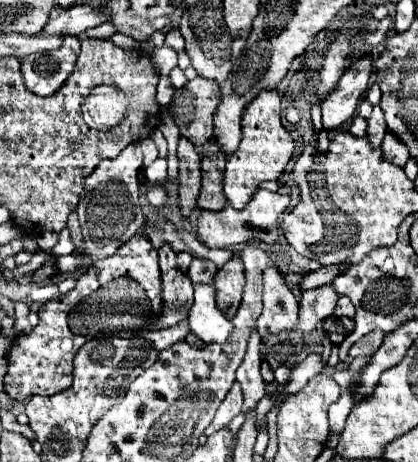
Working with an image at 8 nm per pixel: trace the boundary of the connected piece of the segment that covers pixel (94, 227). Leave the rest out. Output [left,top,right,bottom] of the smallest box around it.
[78,143,146,259]

